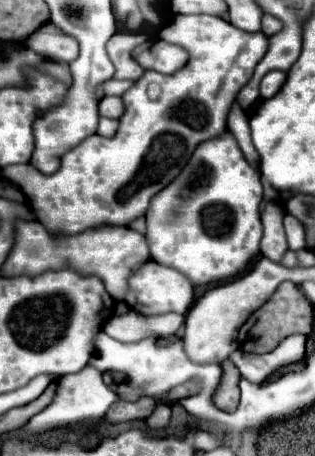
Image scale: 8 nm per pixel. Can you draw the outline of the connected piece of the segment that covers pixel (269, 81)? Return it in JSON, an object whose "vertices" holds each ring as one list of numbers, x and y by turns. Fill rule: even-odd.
{"vertices":[[273,70,273,72,267,72,265,76,263,76,263,80,261,80,261,86,259,86,259,92,261,92,261,98,265,100,265,98,271,98,271,96,275,96,277,92,279,92,279,88,283,86,283,82,285,82,285,72,281,72,281,70]]}

